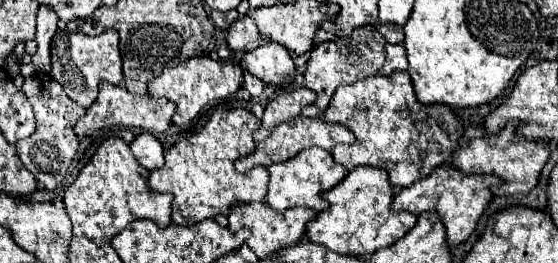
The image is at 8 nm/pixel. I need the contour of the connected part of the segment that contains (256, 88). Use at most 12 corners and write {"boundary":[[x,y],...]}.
{"boundary":[[245,73],[243,89],[253,97],[261,95],[265,83]]}

